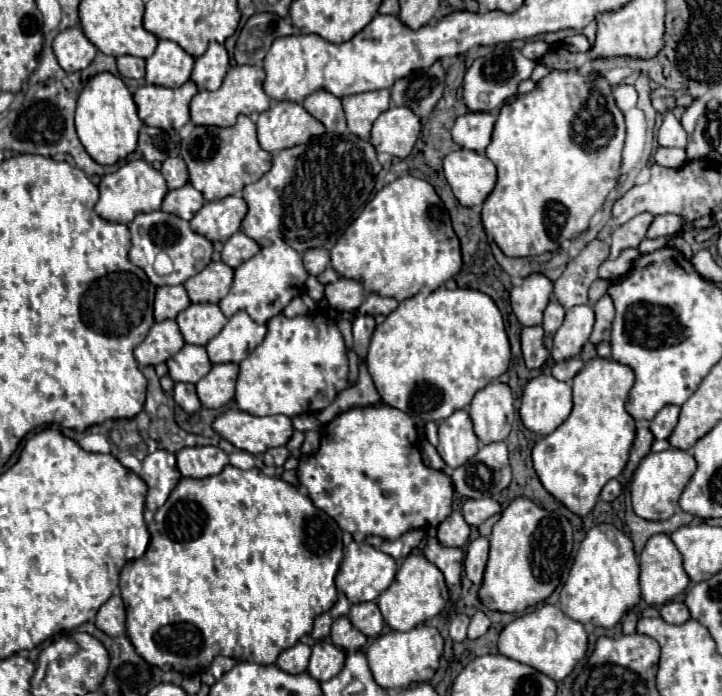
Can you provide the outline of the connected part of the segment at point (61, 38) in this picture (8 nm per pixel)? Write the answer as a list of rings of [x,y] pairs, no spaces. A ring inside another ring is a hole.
[[[75,26],[75,28],[63,30],[63,32],[59,32],[55,36],[53,52],[55,52],[57,60],[59,60],[59,66],[67,74],[71,74],[71,72],[85,70],[93,62],[93,58],[97,54],[97,48]]]

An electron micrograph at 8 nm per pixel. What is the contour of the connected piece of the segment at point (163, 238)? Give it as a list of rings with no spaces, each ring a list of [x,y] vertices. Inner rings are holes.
[[[149,212],[149,214],[139,214],[135,216],[135,220],[129,224],[129,230],[131,230],[131,238],[133,238],[133,246],[129,250],[129,260],[139,266],[147,276],[149,280],[155,284],[155,286],[173,286],[173,284],[183,284],[187,278],[195,276],[197,272],[201,272],[209,262],[211,262],[211,254],[213,254],[213,244],[205,238],[205,236],[199,236],[195,234],[191,228],[189,228],[189,222],[181,220],[179,216],[175,214],[167,214],[167,212]],[[159,252],[165,252],[171,260],[173,260],[173,266],[175,270],[167,276],[157,276],[155,270],[153,270],[153,262],[155,262],[155,256]]]

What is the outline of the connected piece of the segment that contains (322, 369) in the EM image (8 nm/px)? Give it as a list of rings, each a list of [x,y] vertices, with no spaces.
[[[283,314],[267,322],[265,340],[239,364],[235,400],[241,410],[253,416],[271,414],[313,414],[347,386],[347,348],[333,318],[325,314],[305,314],[287,318]]]

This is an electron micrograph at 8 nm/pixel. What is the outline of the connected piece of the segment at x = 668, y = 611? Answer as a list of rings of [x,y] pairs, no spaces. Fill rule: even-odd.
[[[677,600],[663,604],[663,606],[659,608],[659,616],[661,616],[665,622],[669,622],[669,624],[683,624],[685,620],[691,618],[689,608],[687,608],[683,602],[677,602]]]

